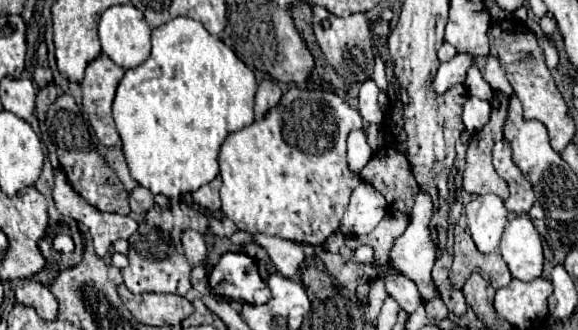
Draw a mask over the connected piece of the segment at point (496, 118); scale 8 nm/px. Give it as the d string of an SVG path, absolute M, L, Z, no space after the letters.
M495 93L491 101L491 121L477 133L473 133L467 149L467 167L463 173L463 189L467 193L495 193L503 201L509 197L507 183L497 175L491 163L491 149L497 139L503 139L503 123L509 99L503 93Z

